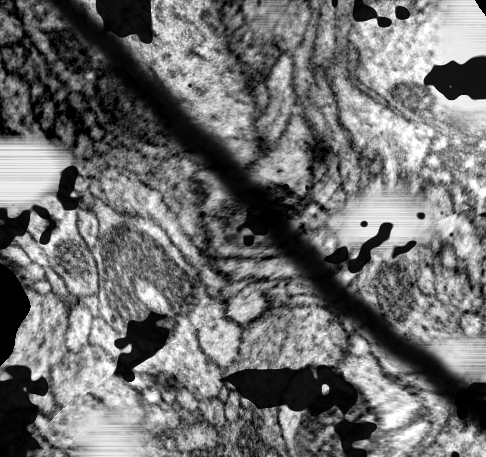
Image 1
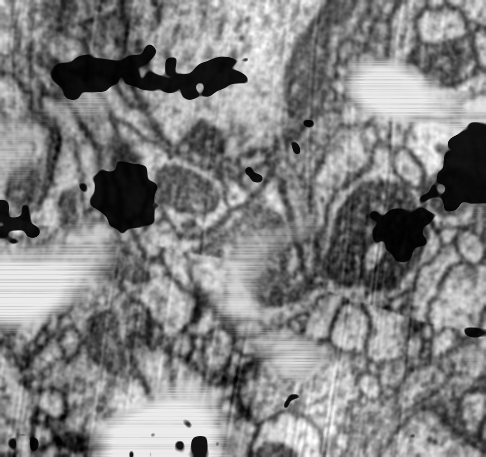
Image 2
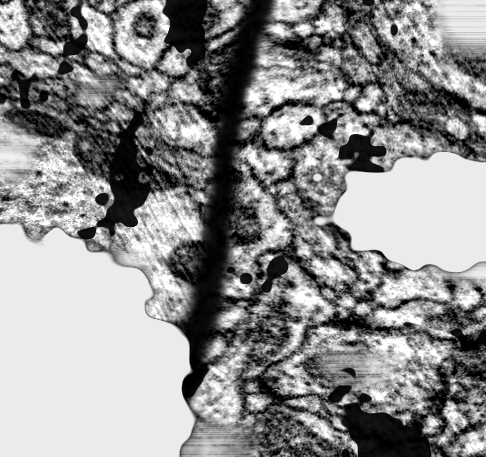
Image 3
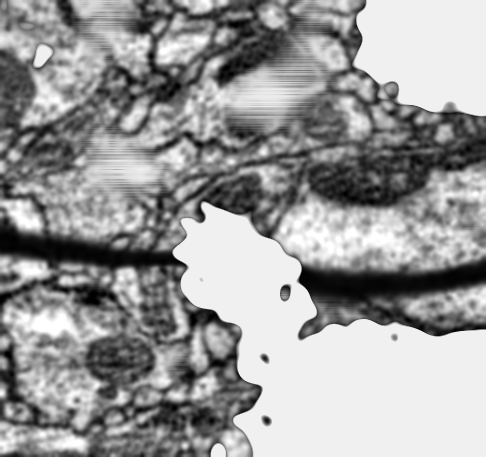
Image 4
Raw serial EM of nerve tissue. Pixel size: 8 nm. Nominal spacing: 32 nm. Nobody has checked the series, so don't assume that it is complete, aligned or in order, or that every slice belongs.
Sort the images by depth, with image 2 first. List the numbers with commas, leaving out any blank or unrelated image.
2, 1, 3, 4

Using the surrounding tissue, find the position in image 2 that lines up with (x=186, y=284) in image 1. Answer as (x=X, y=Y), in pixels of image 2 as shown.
(x=335, y=263)

